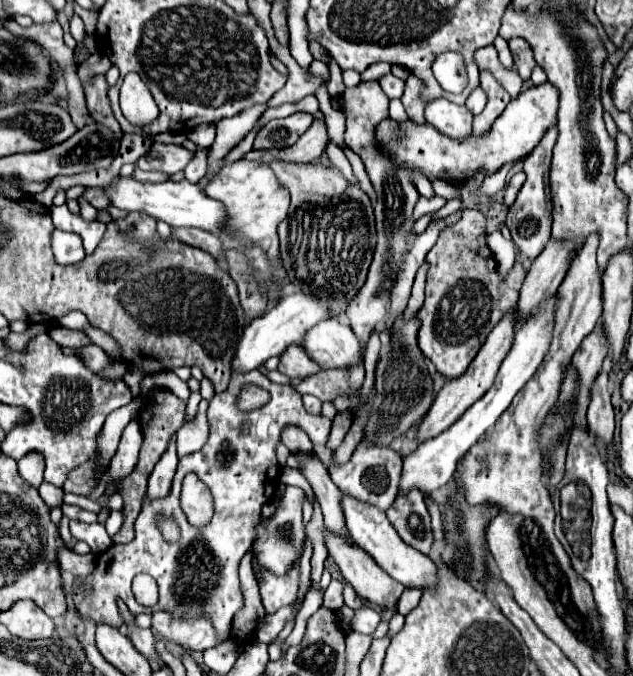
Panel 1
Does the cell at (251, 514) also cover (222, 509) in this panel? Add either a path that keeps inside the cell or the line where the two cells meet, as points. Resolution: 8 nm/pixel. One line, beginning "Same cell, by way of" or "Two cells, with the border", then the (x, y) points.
Same cell, by way of (238, 508)

